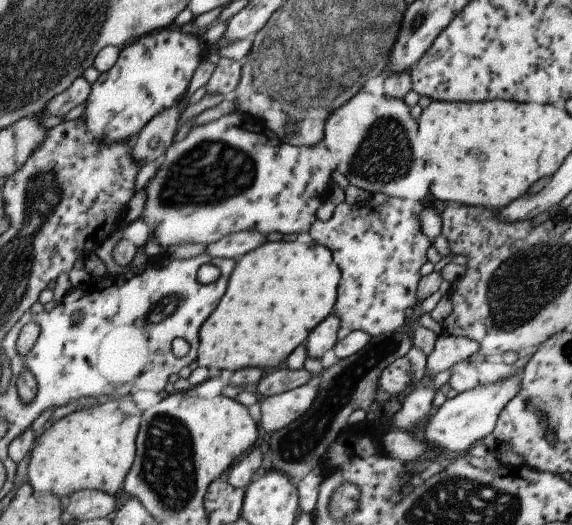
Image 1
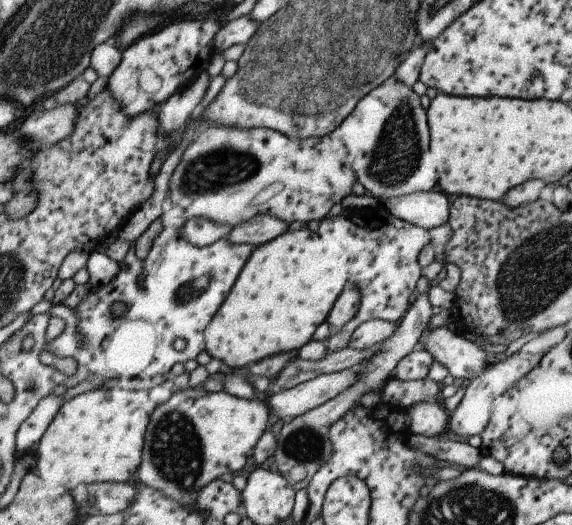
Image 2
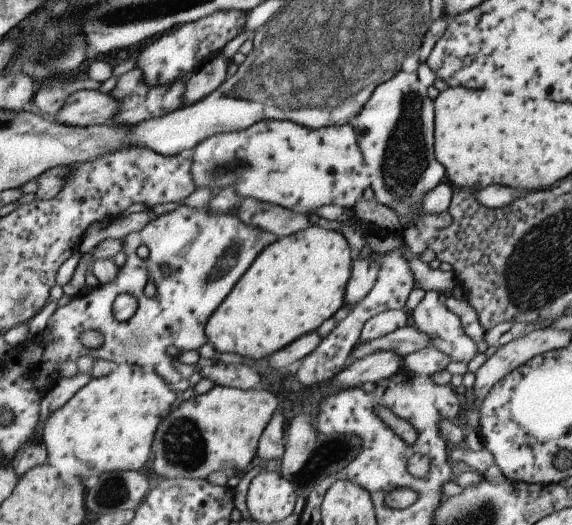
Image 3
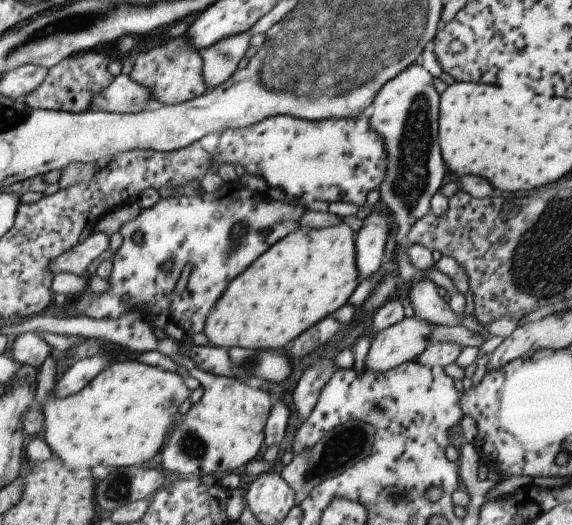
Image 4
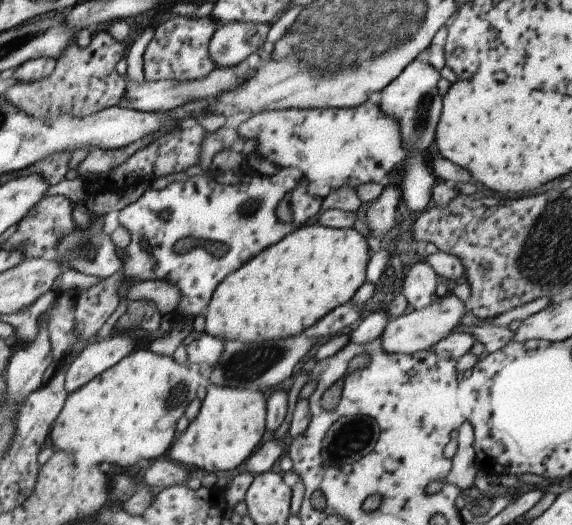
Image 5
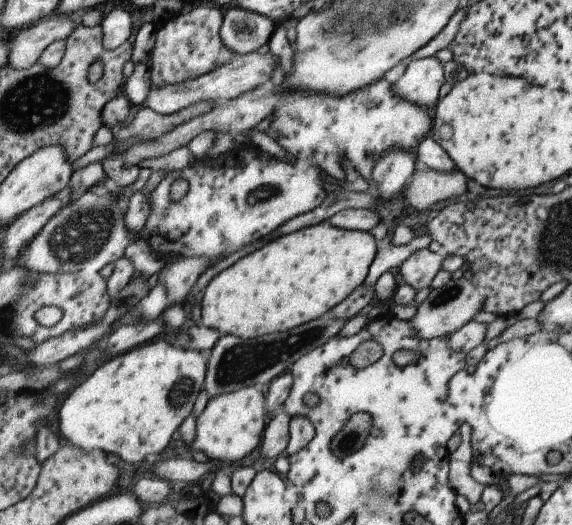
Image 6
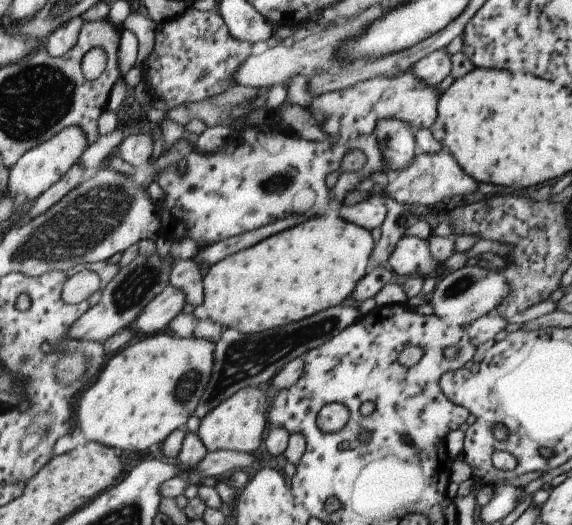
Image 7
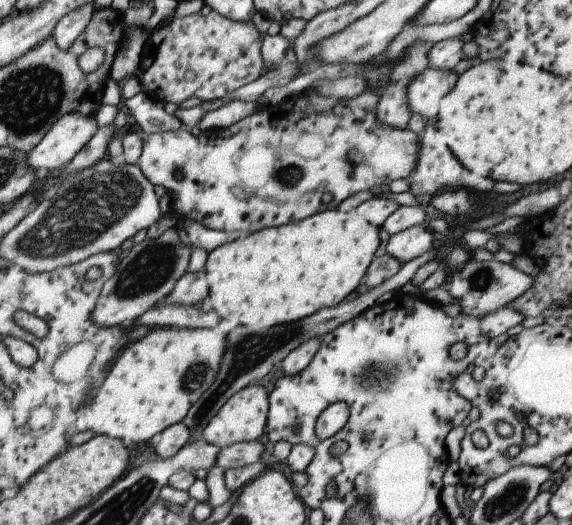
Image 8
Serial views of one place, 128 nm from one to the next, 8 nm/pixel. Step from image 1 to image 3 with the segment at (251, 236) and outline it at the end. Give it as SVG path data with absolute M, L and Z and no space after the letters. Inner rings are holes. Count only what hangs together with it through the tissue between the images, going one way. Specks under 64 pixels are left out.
M243 199L237 216L242 224L275 234L278 239L296 234L310 228L311 222L307 215L292 212L287 208L253 200Z

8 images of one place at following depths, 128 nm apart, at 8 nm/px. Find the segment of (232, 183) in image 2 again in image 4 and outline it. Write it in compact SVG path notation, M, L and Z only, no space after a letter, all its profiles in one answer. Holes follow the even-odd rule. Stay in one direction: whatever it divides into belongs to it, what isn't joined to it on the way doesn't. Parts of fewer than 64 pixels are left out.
M369 112L351 118L305 120L291 115L273 116L239 129L227 129L220 136L213 161L243 164L247 172L263 178L269 186L281 188L299 199L305 194L330 202L367 205L367 196L387 176L387 144L371 128Z

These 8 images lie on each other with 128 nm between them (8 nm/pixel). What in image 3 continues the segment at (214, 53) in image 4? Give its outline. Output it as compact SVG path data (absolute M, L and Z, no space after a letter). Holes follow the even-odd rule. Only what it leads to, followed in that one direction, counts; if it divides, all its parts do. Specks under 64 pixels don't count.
M220 54L199 70L189 74L186 82L186 106L200 102L218 90L227 80L227 66L231 58Z

